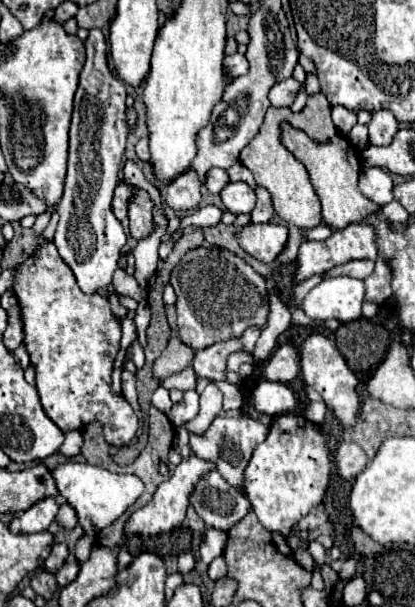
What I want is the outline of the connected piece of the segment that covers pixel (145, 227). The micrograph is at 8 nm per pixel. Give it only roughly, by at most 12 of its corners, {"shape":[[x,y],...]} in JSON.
{"shape":[[131,187],[131,237],[153,231],[153,201],[145,189]]}

